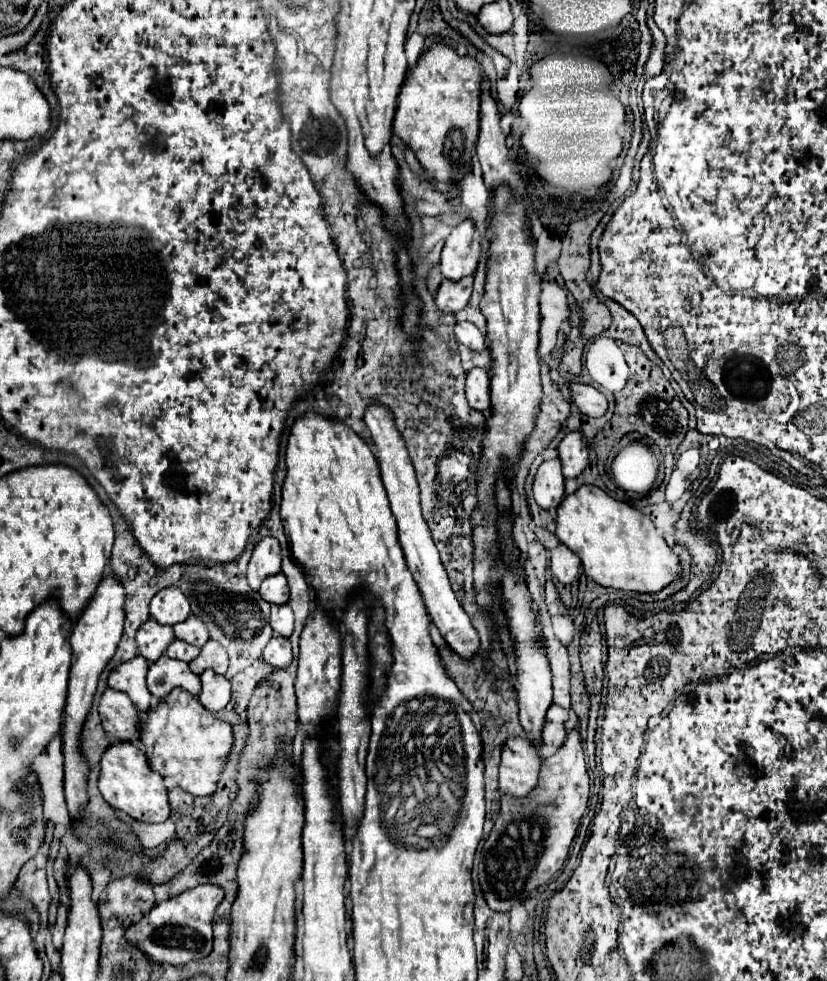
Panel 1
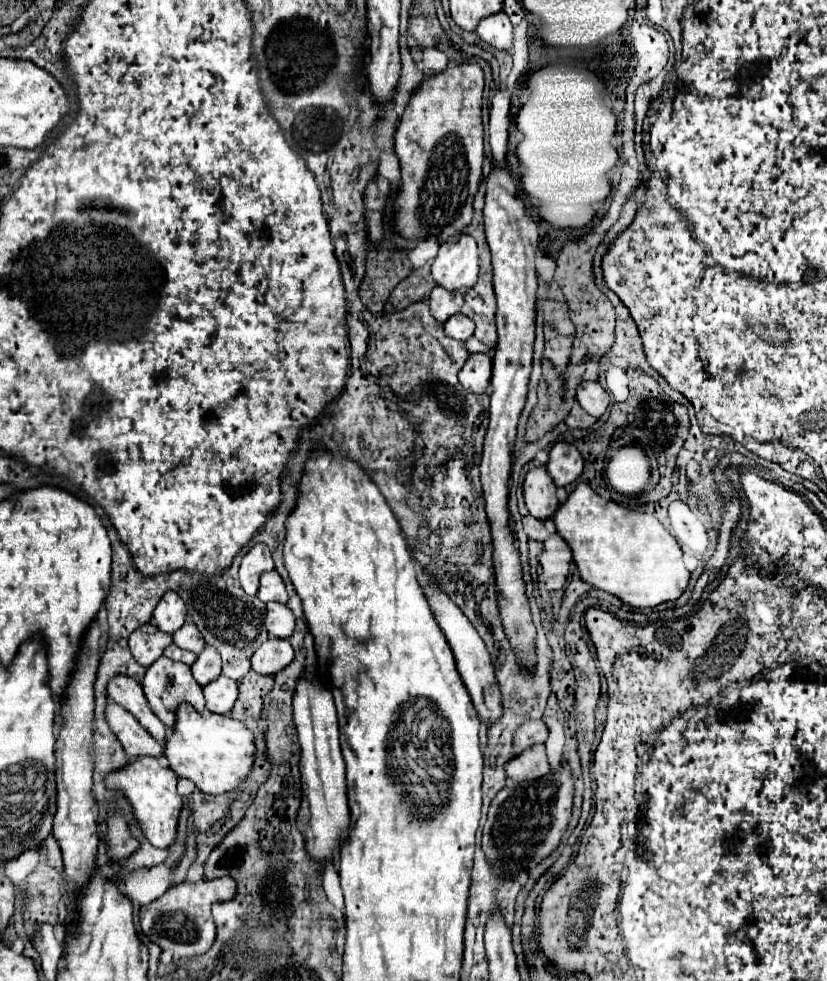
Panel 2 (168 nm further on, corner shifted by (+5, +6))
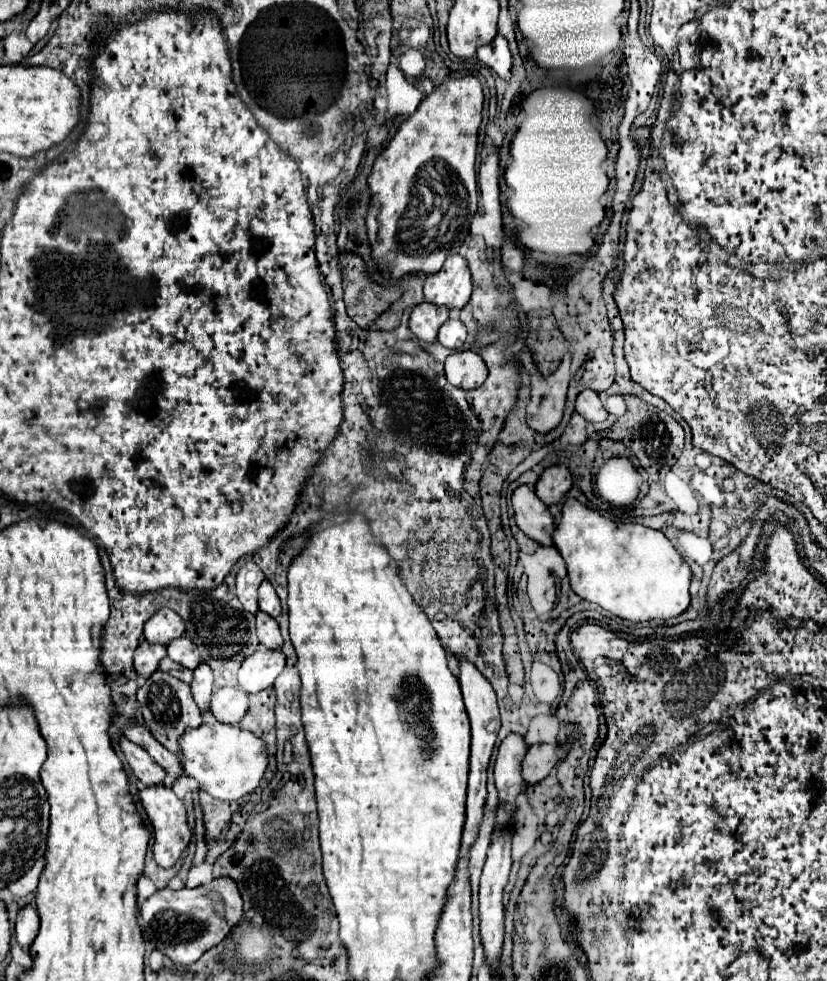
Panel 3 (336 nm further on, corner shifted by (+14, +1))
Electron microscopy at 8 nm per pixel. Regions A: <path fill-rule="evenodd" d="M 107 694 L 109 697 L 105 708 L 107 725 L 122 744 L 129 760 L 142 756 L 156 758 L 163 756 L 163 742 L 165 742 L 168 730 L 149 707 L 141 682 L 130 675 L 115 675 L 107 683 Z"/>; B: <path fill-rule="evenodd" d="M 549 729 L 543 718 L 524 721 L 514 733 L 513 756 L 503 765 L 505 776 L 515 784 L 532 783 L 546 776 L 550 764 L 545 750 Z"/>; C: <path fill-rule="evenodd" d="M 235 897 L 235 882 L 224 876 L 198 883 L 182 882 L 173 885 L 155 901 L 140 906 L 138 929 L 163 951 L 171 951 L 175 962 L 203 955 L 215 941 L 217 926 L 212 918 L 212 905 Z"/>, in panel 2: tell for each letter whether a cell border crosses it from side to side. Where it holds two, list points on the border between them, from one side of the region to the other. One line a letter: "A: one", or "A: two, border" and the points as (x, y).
A: two, border (109, 700), (111, 699), (125, 708), (162, 744)
B: two, border (544, 744), (536, 743), (513, 754)
C: one

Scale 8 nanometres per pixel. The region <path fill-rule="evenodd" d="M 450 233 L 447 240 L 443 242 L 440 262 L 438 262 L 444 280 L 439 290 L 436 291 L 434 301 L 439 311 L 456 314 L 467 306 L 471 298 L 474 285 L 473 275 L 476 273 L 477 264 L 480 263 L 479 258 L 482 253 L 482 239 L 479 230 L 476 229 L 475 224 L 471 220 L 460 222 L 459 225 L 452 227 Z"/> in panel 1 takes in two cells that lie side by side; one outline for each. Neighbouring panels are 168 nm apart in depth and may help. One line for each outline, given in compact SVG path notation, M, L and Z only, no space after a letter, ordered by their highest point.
M471 220L460 222L450 233L443 242L438 266L444 279L457 282L476 273L482 239Z
M473 276L452 282L444 279L434 296L435 306L443 313L456 314L469 303L473 290Z

